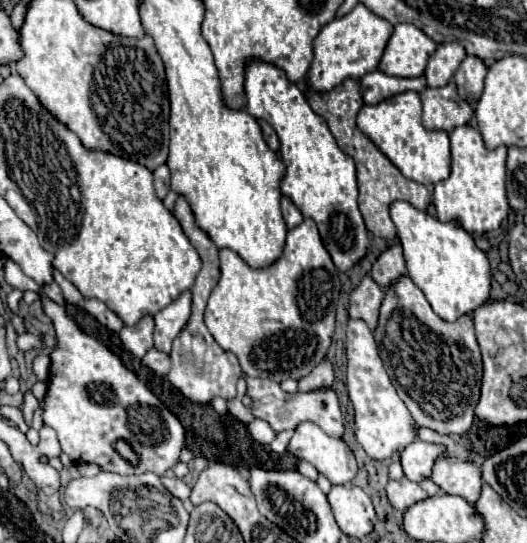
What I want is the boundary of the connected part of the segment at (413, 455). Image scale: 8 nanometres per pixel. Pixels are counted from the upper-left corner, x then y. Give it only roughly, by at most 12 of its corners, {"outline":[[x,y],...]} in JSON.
{"outline":[[415,441],[401,451],[405,477],[421,483],[445,453],[441,443]]}

